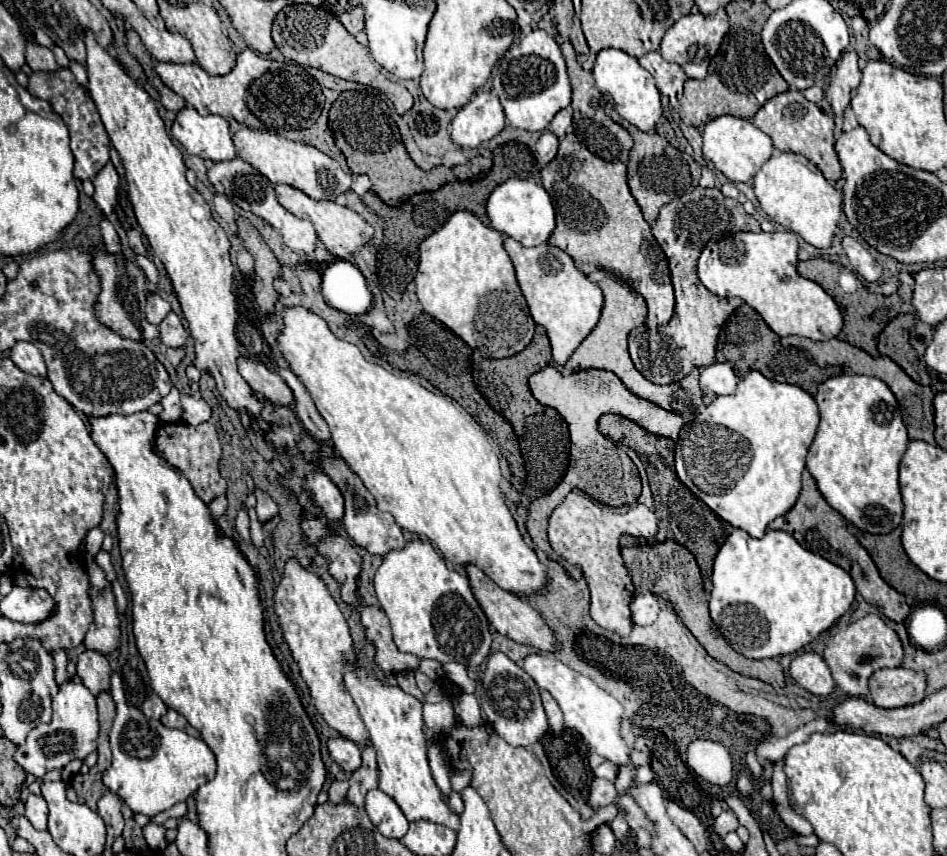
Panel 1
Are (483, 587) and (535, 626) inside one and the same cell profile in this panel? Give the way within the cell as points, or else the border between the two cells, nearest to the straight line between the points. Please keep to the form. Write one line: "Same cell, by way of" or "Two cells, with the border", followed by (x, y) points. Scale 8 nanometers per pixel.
Same cell, by way of (535, 623)

